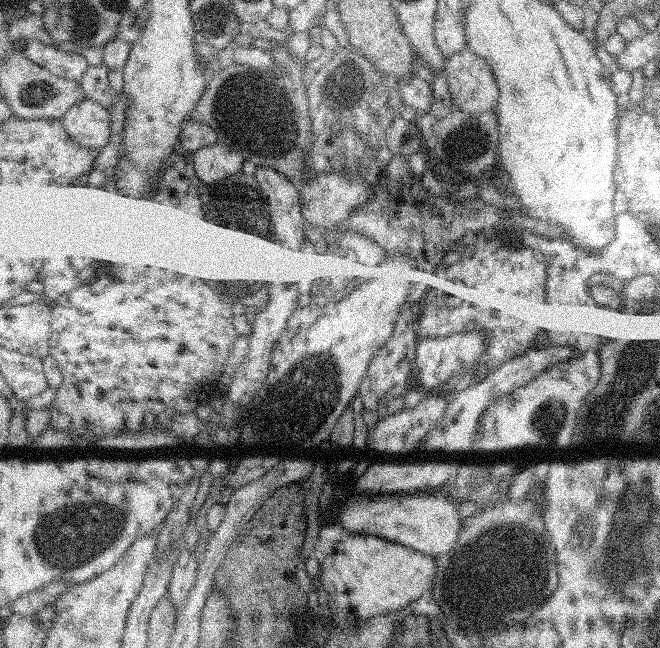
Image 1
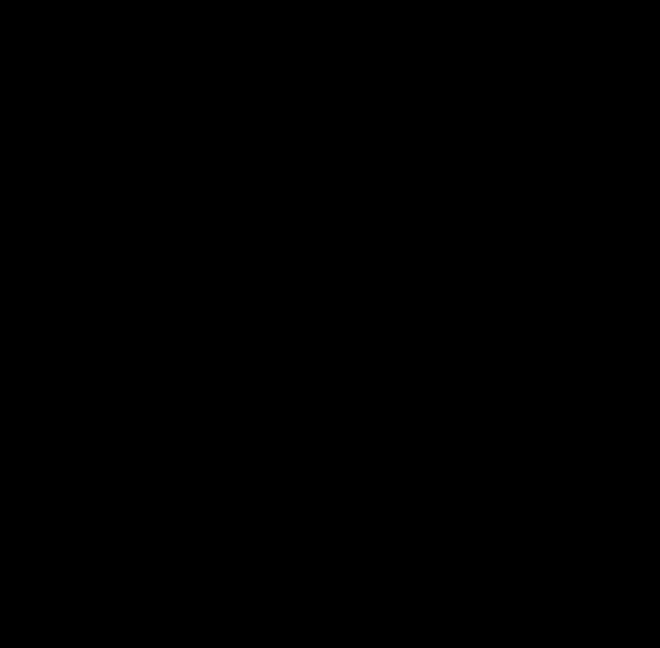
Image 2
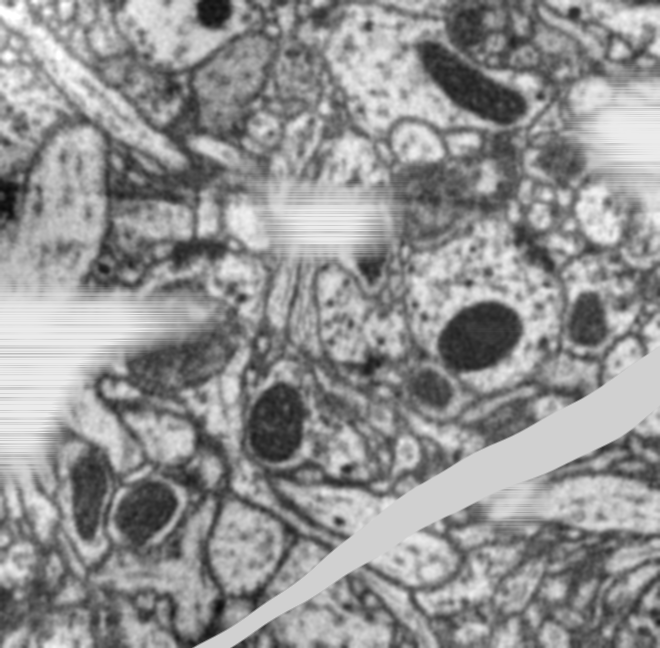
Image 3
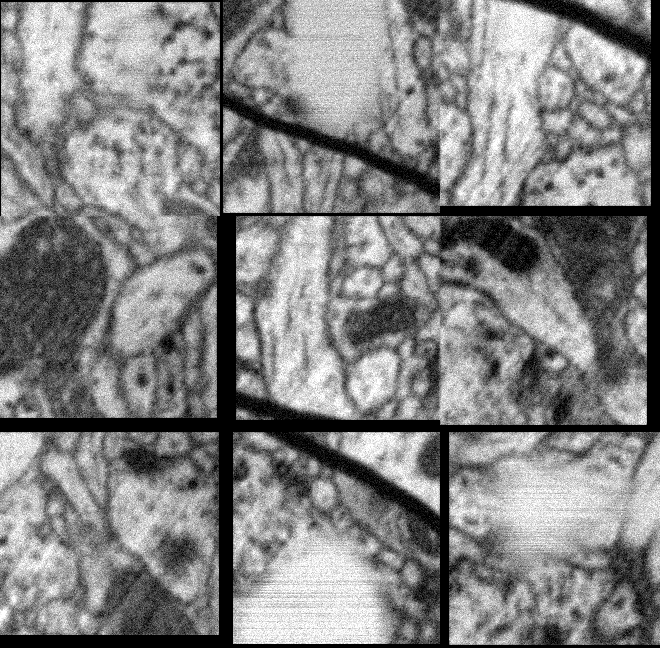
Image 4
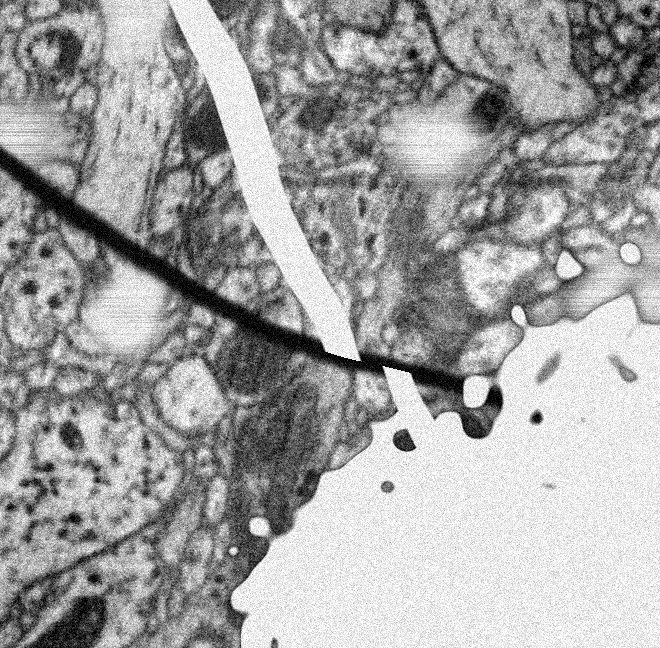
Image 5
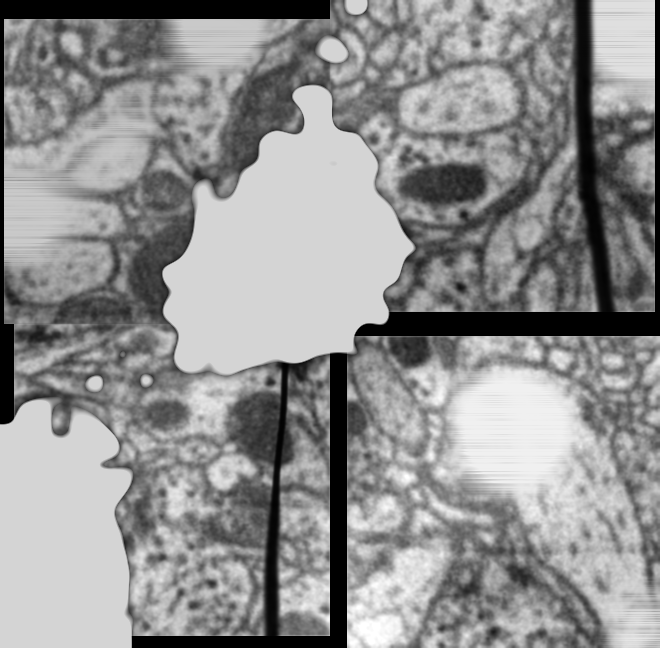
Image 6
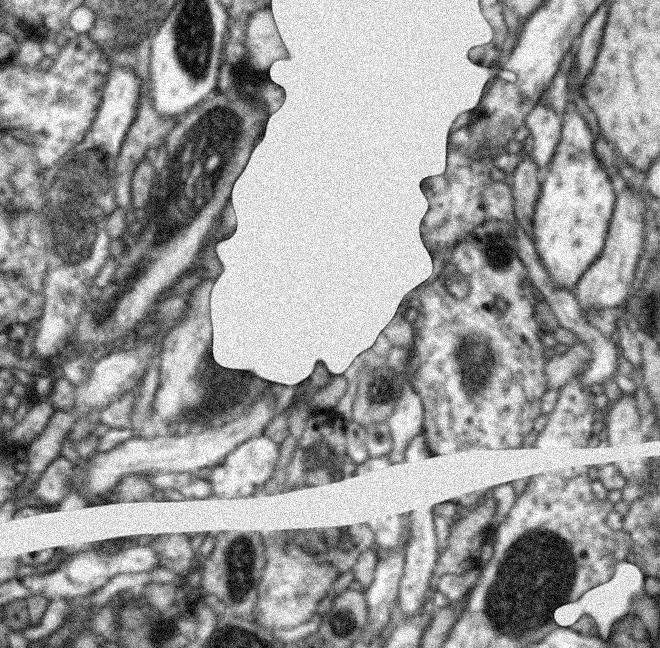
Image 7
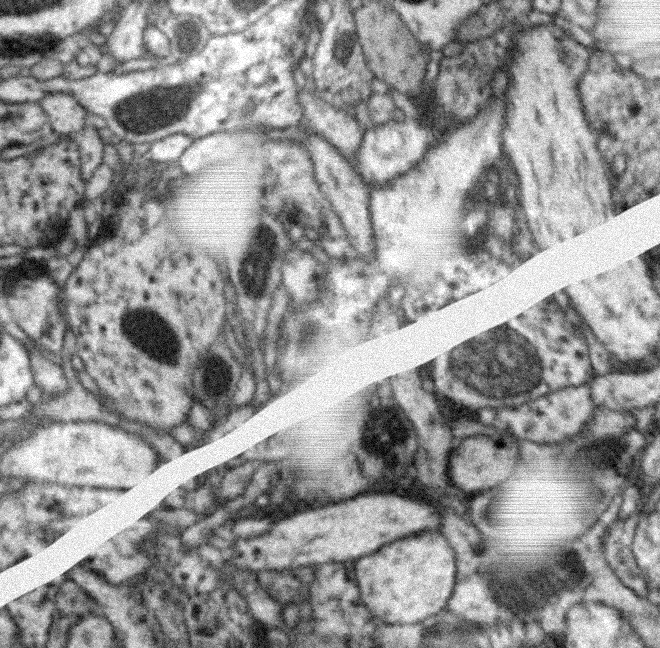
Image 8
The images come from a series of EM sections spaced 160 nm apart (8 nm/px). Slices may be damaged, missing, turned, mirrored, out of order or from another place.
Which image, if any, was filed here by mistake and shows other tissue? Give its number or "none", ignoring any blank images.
7

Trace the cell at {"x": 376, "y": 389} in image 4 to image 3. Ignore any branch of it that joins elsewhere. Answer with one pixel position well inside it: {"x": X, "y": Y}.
{"x": 591, "y": 93}

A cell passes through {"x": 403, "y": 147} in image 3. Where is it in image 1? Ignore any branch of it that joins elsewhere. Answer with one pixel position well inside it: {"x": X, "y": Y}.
{"x": 211, "y": 164}

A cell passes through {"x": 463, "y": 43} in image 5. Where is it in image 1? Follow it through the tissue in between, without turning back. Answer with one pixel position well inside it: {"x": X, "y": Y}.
{"x": 558, "y": 123}

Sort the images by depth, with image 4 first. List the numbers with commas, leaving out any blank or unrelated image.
4, 5, 1, 6, 8, 3

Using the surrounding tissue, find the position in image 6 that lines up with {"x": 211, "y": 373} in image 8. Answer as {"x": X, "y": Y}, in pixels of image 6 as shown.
{"x": 564, "y": 13}

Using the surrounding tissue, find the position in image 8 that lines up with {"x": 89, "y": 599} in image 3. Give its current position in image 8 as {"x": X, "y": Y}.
{"x": 579, "y": 600}

